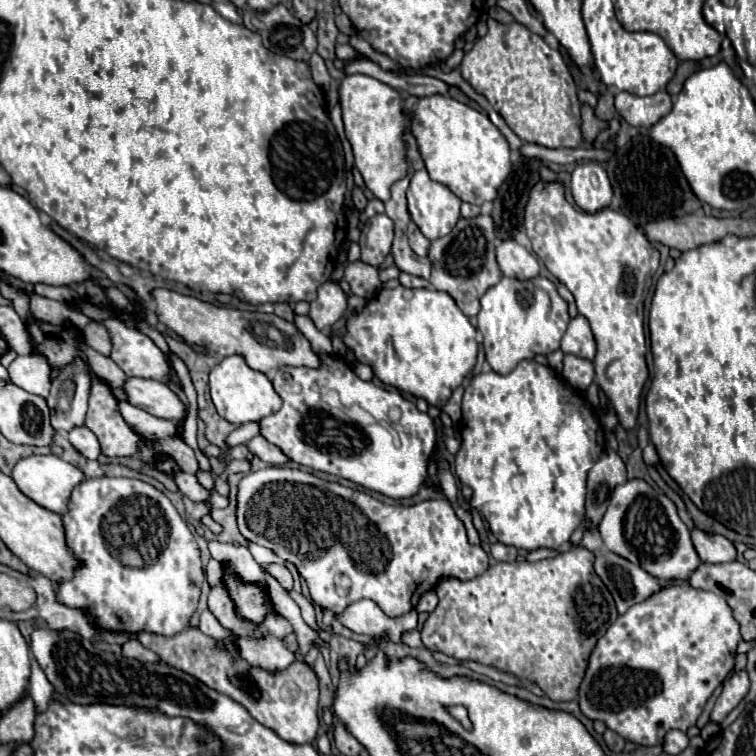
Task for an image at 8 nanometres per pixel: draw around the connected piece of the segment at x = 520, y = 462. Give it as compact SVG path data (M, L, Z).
M522 360L510 374L500 376L496 372L486 372L474 376L468 386L464 388L464 400L462 400L462 424L460 424L460 436L462 436L462 448L456 454L456 476L462 484L468 484L474 490L474 496L470 504L484 514L484 518L490 524L490 532L498 538L498 542L506 546L514 546L518 550L538 550L538 548L548 548L548 550L560 550L572 536L572 532L580 526L584 518L584 496L586 496L586 474L588 470L596 464L604 450L604 432L602 426L598 424L596 416L586 408L582 398L562 380L556 378L556 374L548 368L542 366L534 360Z

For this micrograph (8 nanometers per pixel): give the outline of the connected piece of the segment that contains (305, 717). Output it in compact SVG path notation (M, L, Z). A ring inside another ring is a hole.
M186 628L180 636L156 636L148 632L140 632L136 640L156 652L162 662L168 662L174 668L180 668L194 678L202 680L208 688L230 696L240 702L254 720L272 728L280 738L290 744L312 744L318 734L318 678L308 664L294 662L288 670L280 674L270 674L260 668L250 668L244 660L234 660L232 654L218 650L214 640L202 634L196 628Z

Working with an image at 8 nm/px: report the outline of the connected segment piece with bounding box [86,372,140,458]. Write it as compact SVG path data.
M94 372L90 388L90 408L86 416L86 426L96 434L102 454L116 456L134 456L140 452L140 434L122 418L118 400L112 394L110 386L98 378Z

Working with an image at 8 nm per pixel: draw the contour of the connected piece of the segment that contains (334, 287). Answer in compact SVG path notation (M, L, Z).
M324 282L318 288L318 298L310 302L310 318L318 330L326 332L348 310L348 296L336 282Z

